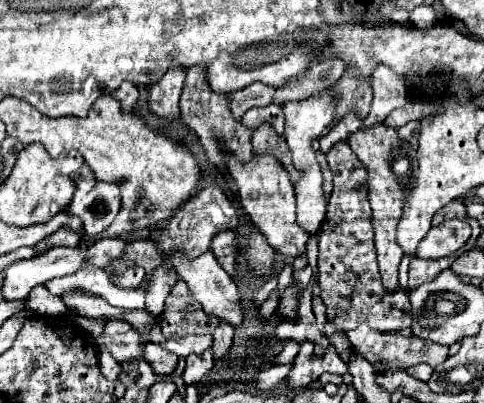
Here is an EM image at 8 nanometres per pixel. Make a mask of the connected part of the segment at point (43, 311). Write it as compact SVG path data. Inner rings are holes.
M43 285L35 287L35 291L31 291L29 295L29 309L33 309L37 315L53 315L53 317L61 317L67 315L69 309L67 305L61 301L61 297L51 295Z

